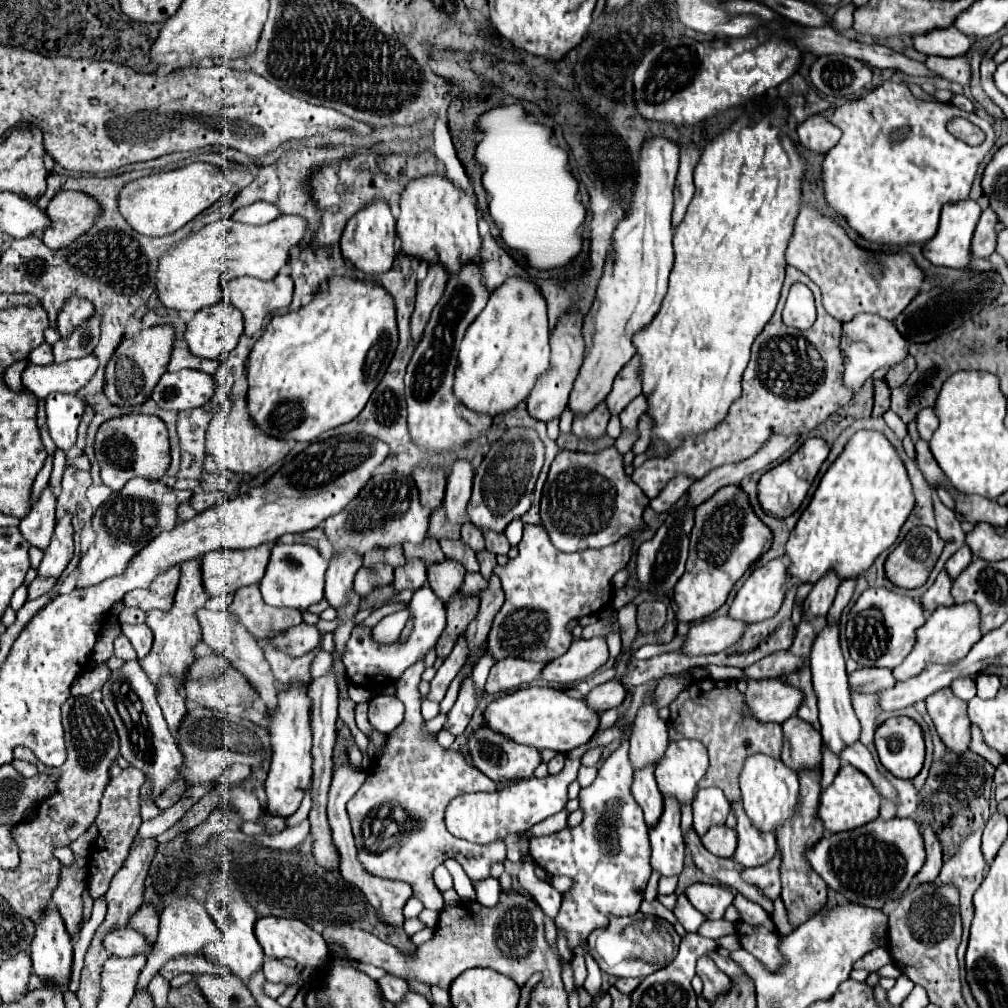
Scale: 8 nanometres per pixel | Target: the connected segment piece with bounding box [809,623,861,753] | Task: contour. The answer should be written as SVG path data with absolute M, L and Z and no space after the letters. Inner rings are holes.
M839 623L827 625L817 641L813 641L813 653L809 657L811 661L811 673L813 673L813 689L817 695L819 705L819 723L821 723L821 735L827 747L833 753L839 753L843 747L855 743L861 733L861 725L855 717L855 711L851 707L851 693L847 685L847 673L845 673L845 659L841 655L839 647Z

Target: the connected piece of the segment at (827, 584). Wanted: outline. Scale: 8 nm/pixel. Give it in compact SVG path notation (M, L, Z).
M825 573L825 577L817 581L817 585L813 585L811 593L805 599L805 615L807 617L827 615L829 607L833 605L839 583L841 579L837 577L837 573Z

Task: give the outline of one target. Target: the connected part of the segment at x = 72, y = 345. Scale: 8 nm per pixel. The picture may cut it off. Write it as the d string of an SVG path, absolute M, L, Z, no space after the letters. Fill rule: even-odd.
M95 311L95 315L89 321L83 321L83 325L79 325L69 337L61 337L53 345L55 361L63 363L69 359L91 355L93 349L97 347L99 333L101 333L101 315Z

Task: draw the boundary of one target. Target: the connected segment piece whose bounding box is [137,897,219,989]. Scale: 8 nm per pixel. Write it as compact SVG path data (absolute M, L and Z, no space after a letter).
M177 897L177 901L171 901L171 905L167 905L161 915L161 925L159 925L159 937L153 945L153 951L149 955L149 961L145 965L145 969L139 975L137 981L137 989L145 989L151 981L151 977L165 965L165 961L179 957L179 955L197 955L203 951L203 947L211 941L215 941L219 937L219 929L213 923L213 919L209 917L209 913L205 911L205 907L195 901L193 897Z

